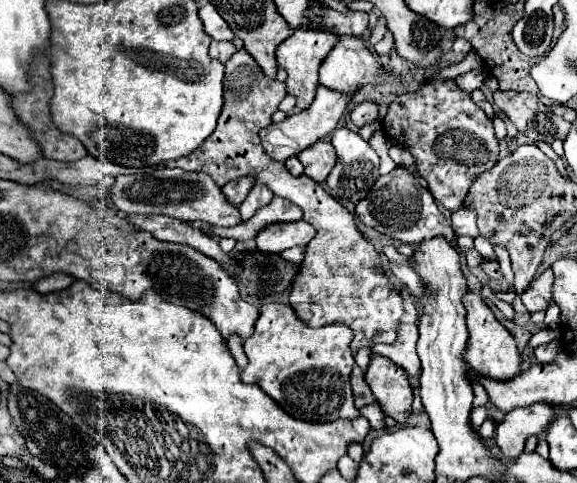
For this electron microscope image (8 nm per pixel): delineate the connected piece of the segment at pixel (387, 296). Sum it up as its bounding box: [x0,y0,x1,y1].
[167,50,403,352]

